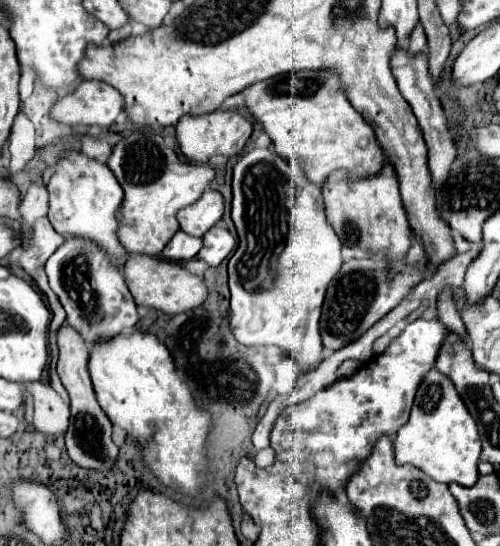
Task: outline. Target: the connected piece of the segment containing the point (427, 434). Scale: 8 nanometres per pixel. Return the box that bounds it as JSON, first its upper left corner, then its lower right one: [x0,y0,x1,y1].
[394,368,480,486]

